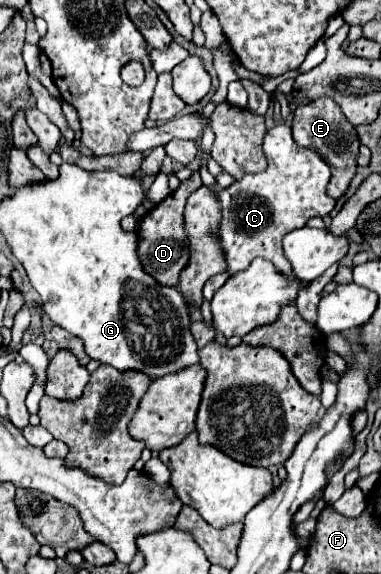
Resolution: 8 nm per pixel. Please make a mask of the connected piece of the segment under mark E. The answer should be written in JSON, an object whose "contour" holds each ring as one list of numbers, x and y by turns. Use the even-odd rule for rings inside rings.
{"contour":[[316,99,306,105,300,105,294,111,292,133,294,133,294,141,300,147,308,147,316,151,330,165,332,179,328,183,328,195,332,195,334,199,340,199,346,193,350,179,354,177,354,171,356,171,360,141,354,131,354,125,348,123,348,119,344,119,342,111,336,107,336,103,332,103,332,99]]}

